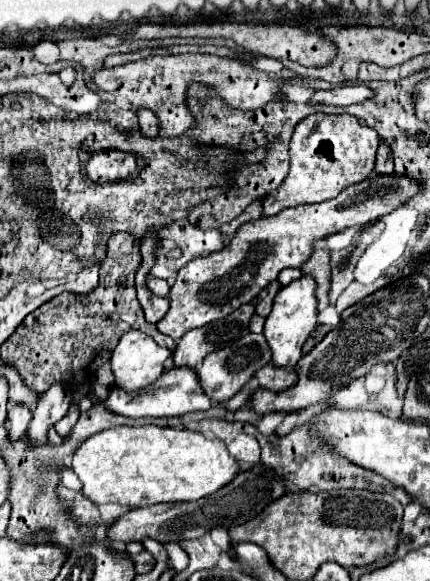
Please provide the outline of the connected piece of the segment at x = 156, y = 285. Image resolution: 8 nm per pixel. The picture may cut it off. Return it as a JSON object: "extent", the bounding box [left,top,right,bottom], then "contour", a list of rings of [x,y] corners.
{"extent":[146,278,170,298],"contour":[[[150,278],[146,284],[148,284],[148,288],[150,288],[156,296],[160,296],[160,298],[168,298],[170,286],[168,286],[168,282],[166,282],[166,280],[156,280],[156,278]]]}

